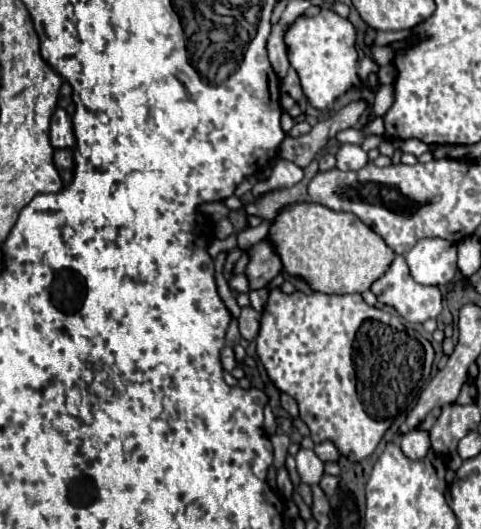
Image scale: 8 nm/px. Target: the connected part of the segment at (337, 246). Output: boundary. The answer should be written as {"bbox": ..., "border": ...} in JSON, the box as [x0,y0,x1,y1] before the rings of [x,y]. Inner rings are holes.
{"bbox":[269,202,397,294],"border":[[[301,202],[301,204],[285,208],[275,218],[269,238],[273,240],[275,250],[283,260],[285,272],[303,276],[311,284],[313,290],[325,292],[325,294],[363,294],[367,292],[371,284],[387,272],[387,266],[391,266],[391,262],[397,256],[387,246],[387,242],[383,242],[383,238],[379,238],[379,234],[375,234],[367,224],[359,222],[355,214],[335,212],[335,210],[329,210],[319,204],[311,204],[311,202]]]}

